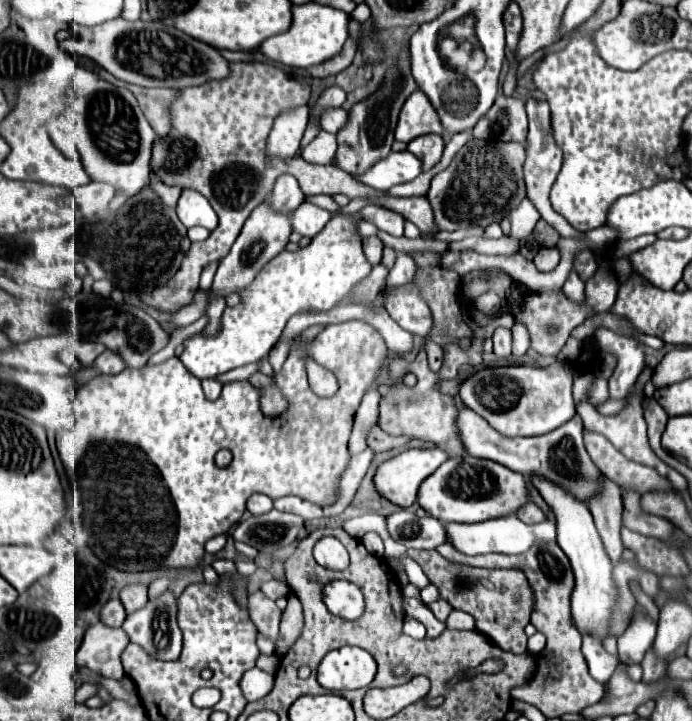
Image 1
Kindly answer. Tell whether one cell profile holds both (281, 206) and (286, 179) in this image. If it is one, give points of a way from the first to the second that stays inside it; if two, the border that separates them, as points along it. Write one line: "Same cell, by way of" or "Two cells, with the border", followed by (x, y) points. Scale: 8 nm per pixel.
Same cell, by way of (279, 191)

